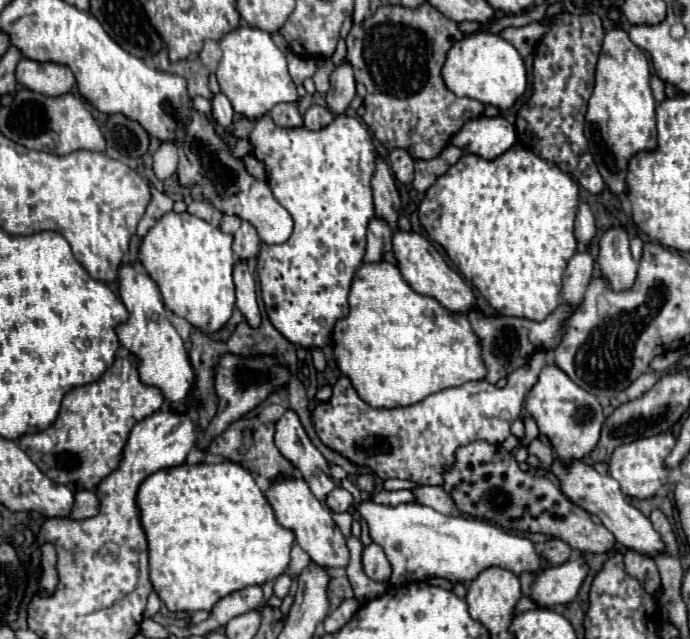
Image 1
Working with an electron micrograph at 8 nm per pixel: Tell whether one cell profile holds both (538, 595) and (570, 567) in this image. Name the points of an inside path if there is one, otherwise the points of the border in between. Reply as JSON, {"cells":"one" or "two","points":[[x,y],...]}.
{"cells":"one","points":[[550,576]]}

